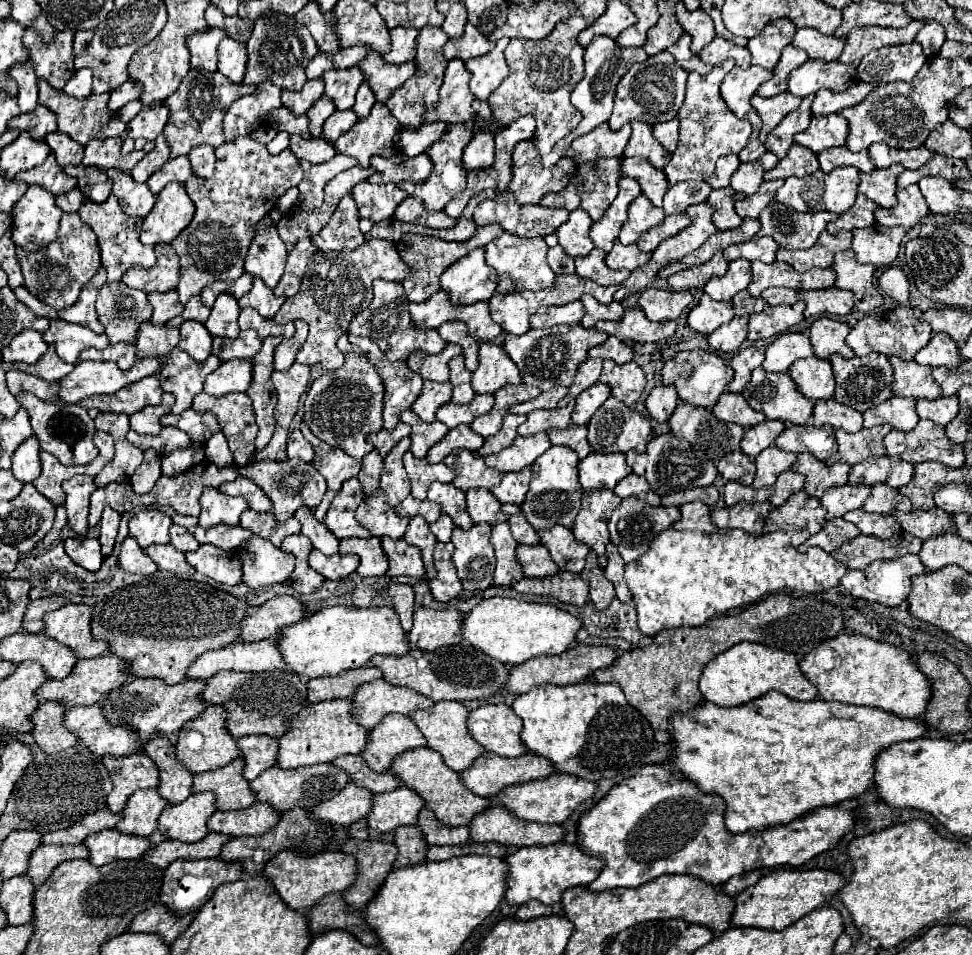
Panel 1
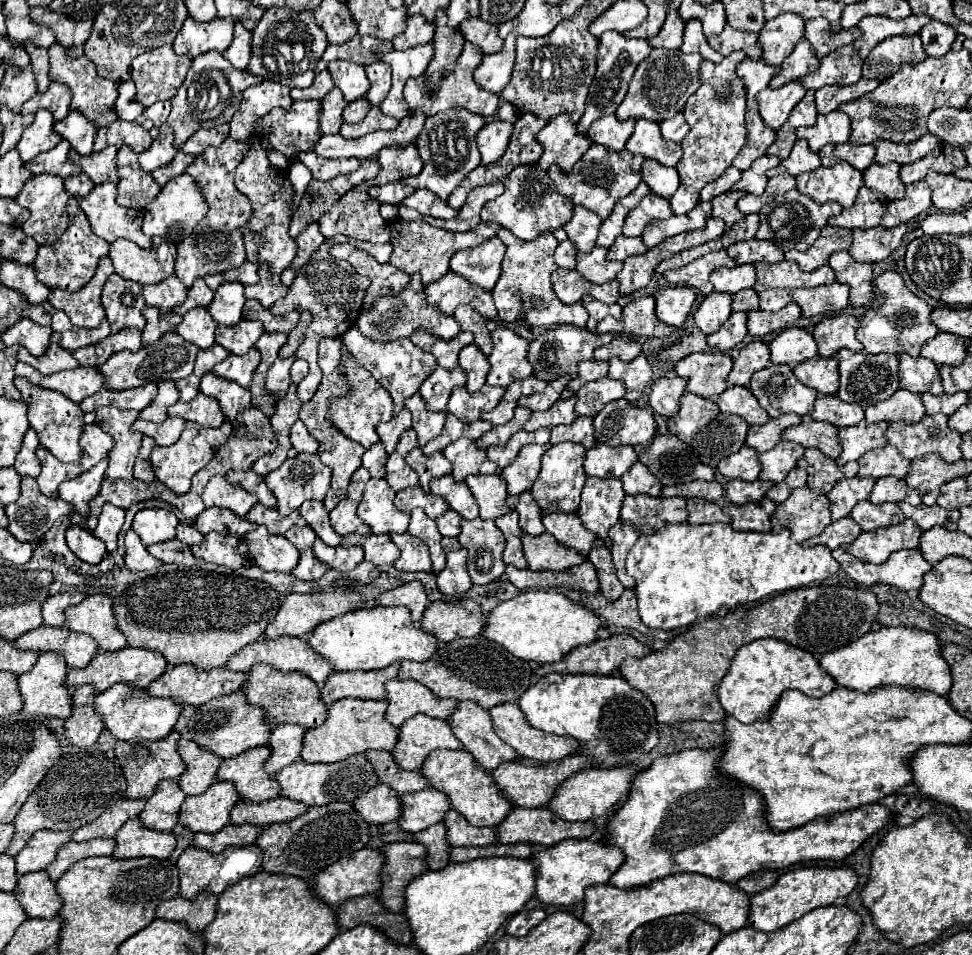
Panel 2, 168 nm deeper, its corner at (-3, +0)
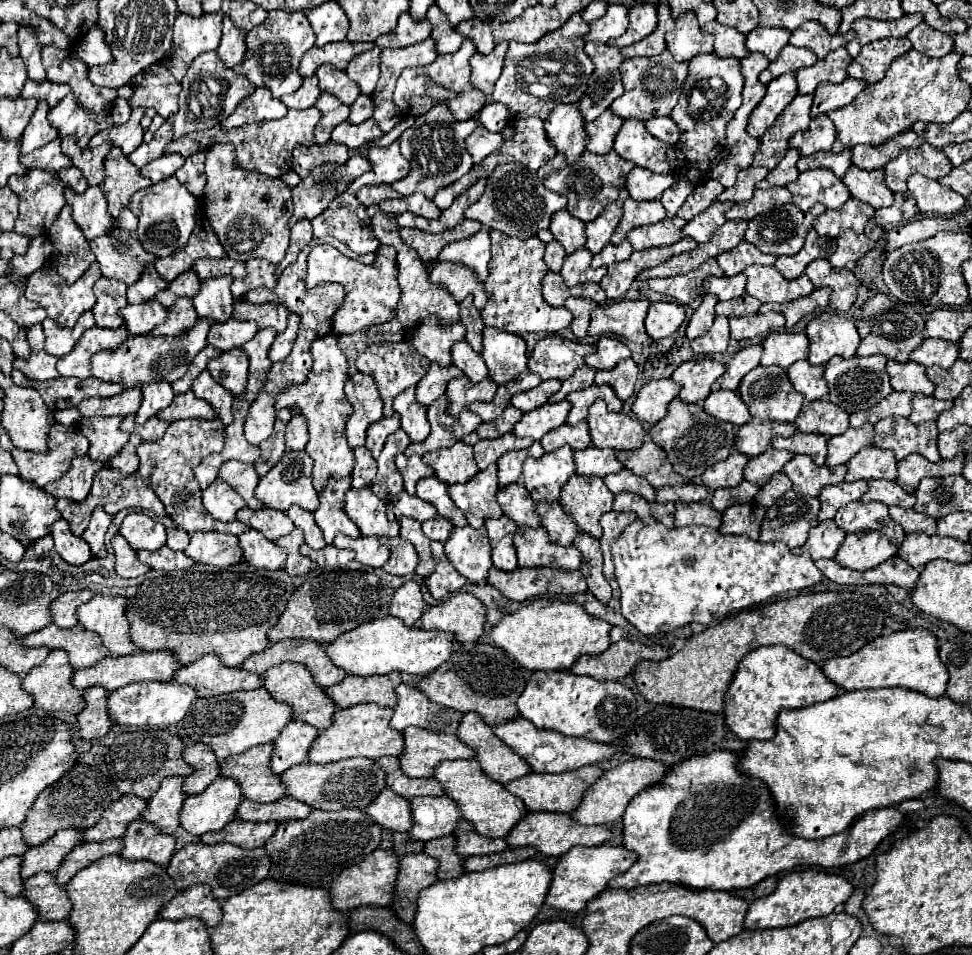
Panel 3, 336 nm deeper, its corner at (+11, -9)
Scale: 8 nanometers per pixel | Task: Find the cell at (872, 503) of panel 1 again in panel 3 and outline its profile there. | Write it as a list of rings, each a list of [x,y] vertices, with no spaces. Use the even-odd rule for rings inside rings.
[[[871,479],[869,491],[861,497],[861,501],[881,501],[885,505],[901,505],[901,507],[913,507],[915,495],[907,493],[897,481],[887,479]]]

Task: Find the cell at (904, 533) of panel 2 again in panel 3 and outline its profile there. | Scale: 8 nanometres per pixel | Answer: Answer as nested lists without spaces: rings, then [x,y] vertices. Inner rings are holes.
[[[889,521],[879,531],[875,529],[875,531],[849,533],[837,551],[835,561],[843,563],[843,567],[865,571],[893,557],[903,539],[905,531],[895,521]]]

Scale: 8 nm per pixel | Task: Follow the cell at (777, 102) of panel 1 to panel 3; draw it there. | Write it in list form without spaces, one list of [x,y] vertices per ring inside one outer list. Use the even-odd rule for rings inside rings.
[[[793,71],[773,79],[767,85],[767,95],[749,115],[747,133],[751,137],[761,137],[773,125],[773,121],[783,111],[783,107],[787,107],[793,101],[795,95],[797,95],[797,81]]]

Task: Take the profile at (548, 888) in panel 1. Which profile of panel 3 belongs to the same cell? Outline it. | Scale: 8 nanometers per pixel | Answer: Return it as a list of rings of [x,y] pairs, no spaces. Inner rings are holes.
[[[597,845],[597,847],[573,847],[569,853],[559,857],[555,871],[553,871],[553,883],[551,891],[547,893],[547,905],[565,909],[565,911],[583,911],[589,901],[599,897],[601,891],[607,889],[607,883],[625,873],[633,863],[637,861],[637,853],[631,853],[625,847],[613,847],[613,845]]]

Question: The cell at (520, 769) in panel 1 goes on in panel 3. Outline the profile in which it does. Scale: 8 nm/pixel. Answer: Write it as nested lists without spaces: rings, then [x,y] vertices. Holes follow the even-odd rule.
[[[597,765],[581,767],[571,773],[557,773],[557,775],[547,775],[547,773],[529,773],[521,779],[515,779],[513,783],[507,783],[507,791],[519,795],[527,807],[527,811],[553,811],[553,813],[571,813],[573,809],[579,807],[585,791],[603,775],[605,771]]]

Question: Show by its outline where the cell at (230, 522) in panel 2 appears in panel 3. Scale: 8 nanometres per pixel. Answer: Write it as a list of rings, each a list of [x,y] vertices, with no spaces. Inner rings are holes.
[[[181,419],[173,421],[165,433],[165,437],[141,443],[137,447],[139,455],[139,475],[145,479],[145,483],[155,491],[159,501],[165,505],[167,515],[173,519],[177,527],[183,527],[187,533],[195,531],[221,531],[231,535],[241,535],[247,525],[241,521],[217,521],[211,515],[207,515],[201,509],[201,487],[193,475],[193,467],[201,463],[201,459],[213,451],[223,449],[225,439],[225,427],[221,421],[207,421],[207,419]]]

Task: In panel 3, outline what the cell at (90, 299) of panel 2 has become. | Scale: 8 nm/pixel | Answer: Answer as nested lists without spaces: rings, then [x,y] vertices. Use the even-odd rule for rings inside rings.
[[[91,263],[89,269],[79,277],[79,281],[75,281],[73,285],[69,285],[63,277],[59,277],[57,269],[53,265],[45,265],[39,271],[35,271],[33,275],[27,277],[27,291],[25,297],[29,301],[39,303],[47,315],[51,319],[55,319],[59,325],[63,327],[73,327],[77,323],[77,317],[81,317],[85,311],[89,311],[95,305],[95,293],[93,293],[93,283],[101,277],[101,269],[97,263]]]

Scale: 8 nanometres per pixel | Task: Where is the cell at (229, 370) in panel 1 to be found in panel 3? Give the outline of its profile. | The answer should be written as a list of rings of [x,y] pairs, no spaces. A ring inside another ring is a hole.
[[[233,347],[231,351],[221,353],[217,359],[211,359],[207,369],[213,375],[213,379],[225,389],[229,389],[235,397],[247,389],[249,357],[241,347]]]

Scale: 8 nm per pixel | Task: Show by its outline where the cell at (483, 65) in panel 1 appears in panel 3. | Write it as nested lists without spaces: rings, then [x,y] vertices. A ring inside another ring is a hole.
[[[501,41],[489,55],[475,53],[471,57],[471,83],[477,89],[481,89],[487,97],[491,97],[493,85],[501,75],[505,53],[507,53],[507,41]]]

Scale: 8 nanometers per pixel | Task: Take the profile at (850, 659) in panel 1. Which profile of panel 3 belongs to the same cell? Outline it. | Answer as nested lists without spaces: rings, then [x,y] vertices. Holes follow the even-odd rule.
[[[907,629],[891,635],[881,635],[877,641],[867,643],[861,651],[849,657],[829,659],[823,665],[823,673],[837,683],[843,691],[857,689],[879,689],[879,687],[905,687],[927,697],[945,695],[949,673],[939,659],[939,643],[937,637],[927,629]]]

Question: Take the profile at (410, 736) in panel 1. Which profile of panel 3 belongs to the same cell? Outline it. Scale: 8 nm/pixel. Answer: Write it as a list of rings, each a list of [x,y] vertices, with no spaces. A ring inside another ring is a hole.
[[[409,727],[403,731],[405,751],[401,753],[401,769],[409,777],[433,777],[435,767],[441,761],[471,759],[475,749],[463,743],[457,735],[433,733],[421,727]]]

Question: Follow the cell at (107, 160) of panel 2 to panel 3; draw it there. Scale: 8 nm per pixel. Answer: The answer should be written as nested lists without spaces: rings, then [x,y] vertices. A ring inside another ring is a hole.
[[[69,135],[63,139],[63,151],[71,157],[73,165],[79,167],[83,171],[83,175],[87,177],[89,185],[99,185],[101,179],[103,179],[103,159],[105,155],[109,153],[109,149],[113,147],[113,143],[103,143],[99,147],[87,147],[87,149],[81,149],[75,139]]]

